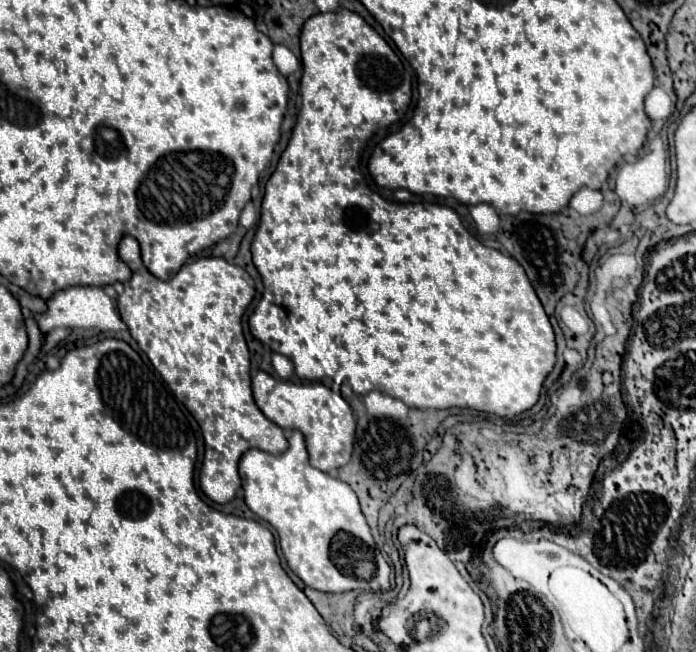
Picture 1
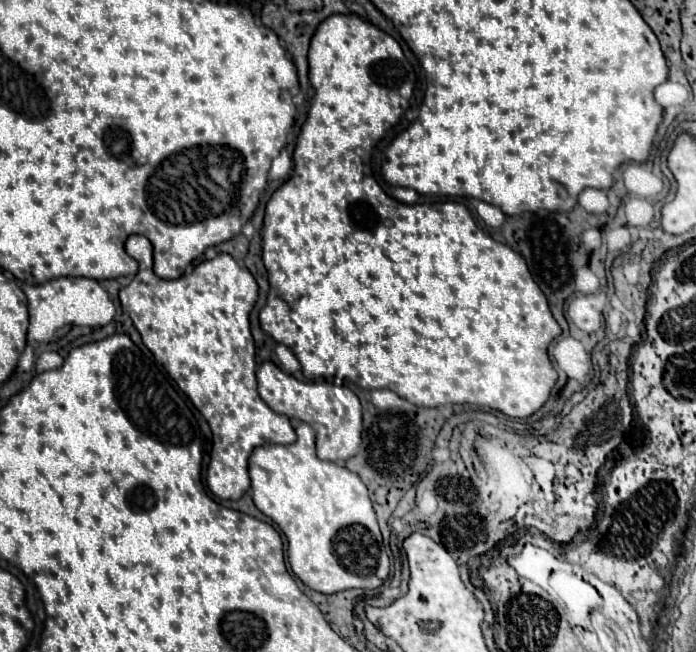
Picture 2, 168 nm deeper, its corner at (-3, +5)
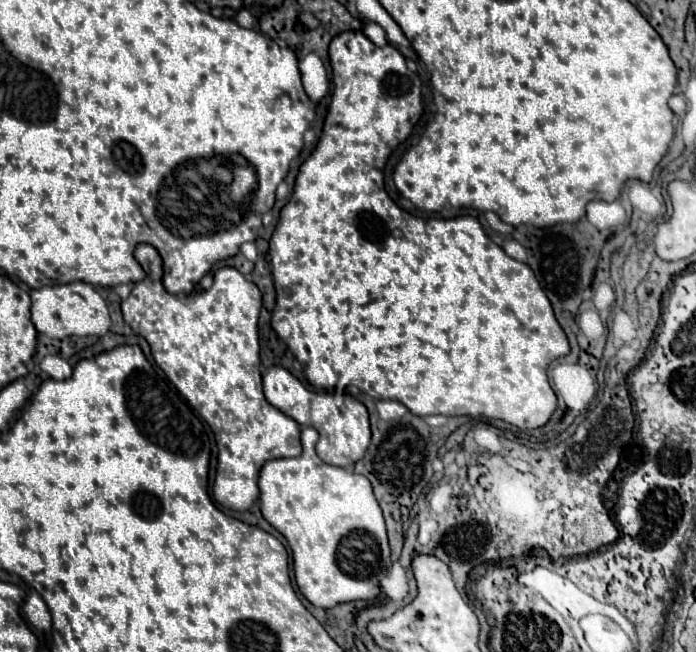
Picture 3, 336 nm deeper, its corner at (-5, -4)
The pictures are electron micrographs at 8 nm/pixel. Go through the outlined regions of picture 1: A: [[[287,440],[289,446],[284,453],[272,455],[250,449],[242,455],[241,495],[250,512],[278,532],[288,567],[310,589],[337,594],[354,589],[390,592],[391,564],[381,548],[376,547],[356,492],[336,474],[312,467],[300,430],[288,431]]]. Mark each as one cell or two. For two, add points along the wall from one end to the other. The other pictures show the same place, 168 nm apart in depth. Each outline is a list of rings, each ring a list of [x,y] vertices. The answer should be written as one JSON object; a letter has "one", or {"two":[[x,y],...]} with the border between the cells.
{"A":"one"}

